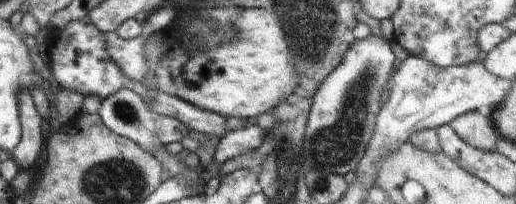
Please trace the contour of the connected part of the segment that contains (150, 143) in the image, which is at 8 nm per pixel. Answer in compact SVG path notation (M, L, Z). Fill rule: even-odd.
M121 88L115 94L103 99L98 115L102 123L115 134L140 144L154 155L157 150L165 150L154 131L155 113L147 107L145 101L130 88Z

